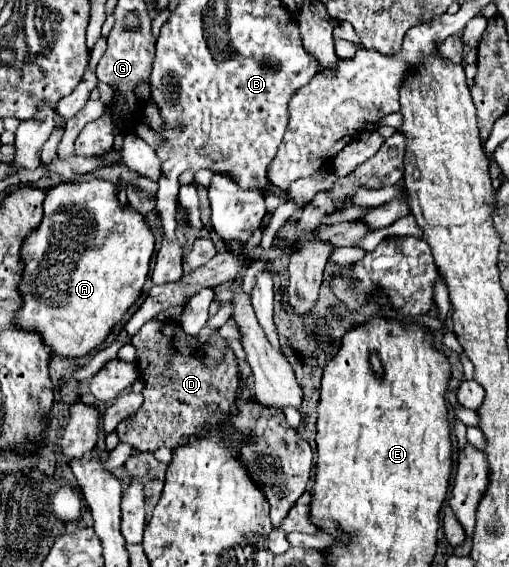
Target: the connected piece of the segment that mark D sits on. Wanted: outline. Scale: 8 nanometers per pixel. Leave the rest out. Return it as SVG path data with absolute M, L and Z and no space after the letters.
M148 322L136 336L132 336L130 342L136 348L136 366L144 380L144 402L130 418L118 424L116 434L122 442L140 452L154 452L162 446L172 450L176 444L184 444L188 436L196 434L204 424L214 424L230 412L240 380L238 360L218 330L214 330L206 342L224 354L224 358L214 366L206 366L200 360L196 336L184 334L182 330L178 332L178 326L174 322Z

